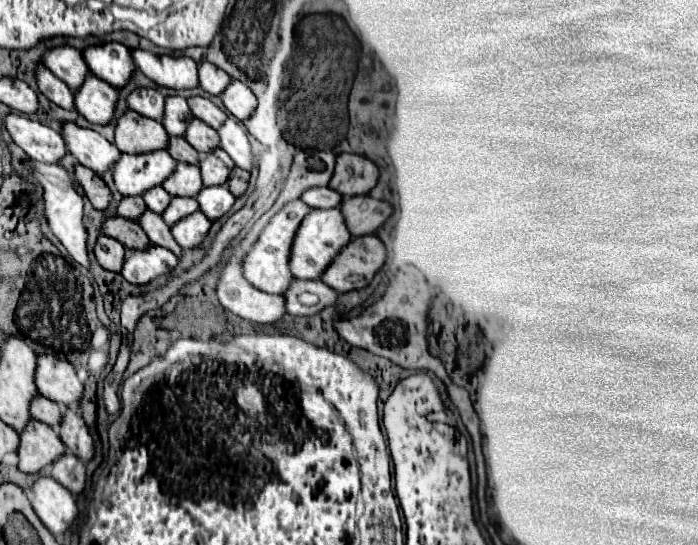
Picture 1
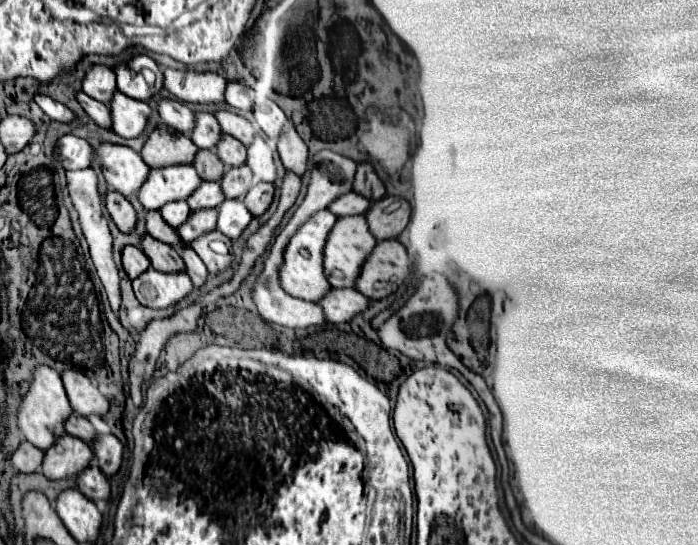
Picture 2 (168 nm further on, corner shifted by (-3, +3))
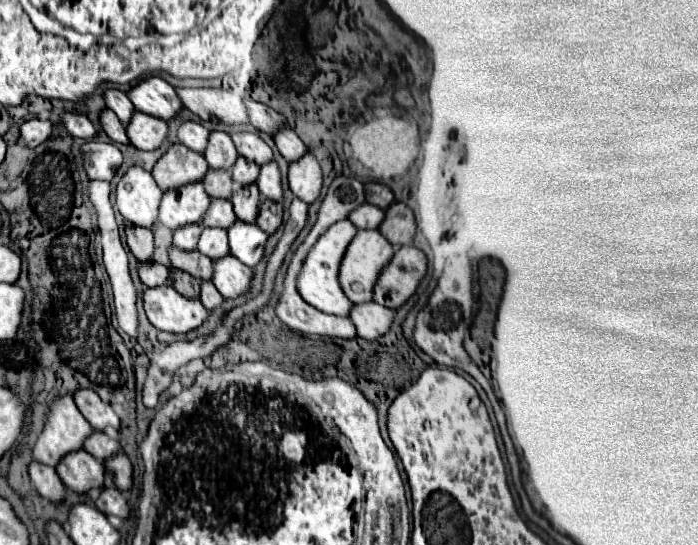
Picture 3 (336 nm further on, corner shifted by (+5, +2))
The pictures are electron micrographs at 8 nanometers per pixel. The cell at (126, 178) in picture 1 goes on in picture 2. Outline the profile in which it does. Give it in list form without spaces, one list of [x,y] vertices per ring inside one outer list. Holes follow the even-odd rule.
[[[171,165],[165,169],[149,169],[147,181],[139,187],[137,199],[145,209],[159,209],[177,199],[187,199],[201,183],[191,165]]]

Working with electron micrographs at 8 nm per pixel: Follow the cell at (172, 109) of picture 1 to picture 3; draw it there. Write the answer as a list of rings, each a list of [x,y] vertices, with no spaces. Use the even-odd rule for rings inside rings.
[[[211,132],[209,146],[207,146],[203,156],[205,156],[205,160],[209,162],[211,168],[231,172],[231,166],[235,164],[235,158],[239,156],[239,152],[235,150],[235,144],[231,142],[229,134],[225,134],[225,132]]]

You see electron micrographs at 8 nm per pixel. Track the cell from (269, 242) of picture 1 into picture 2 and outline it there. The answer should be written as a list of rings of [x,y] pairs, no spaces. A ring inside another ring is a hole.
[[[327,209],[317,211],[295,231],[291,241],[285,245],[283,265],[279,269],[279,283],[293,297],[299,297],[305,301],[319,301],[329,291],[331,285],[327,283],[323,275],[323,245],[325,245],[327,233],[331,231],[333,223],[335,223],[335,215],[331,211]]]

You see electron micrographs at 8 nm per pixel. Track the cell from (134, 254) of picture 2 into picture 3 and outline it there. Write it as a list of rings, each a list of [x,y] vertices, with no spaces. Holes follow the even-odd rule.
[[[139,264],[139,278],[147,286],[171,286],[171,268],[163,264]]]

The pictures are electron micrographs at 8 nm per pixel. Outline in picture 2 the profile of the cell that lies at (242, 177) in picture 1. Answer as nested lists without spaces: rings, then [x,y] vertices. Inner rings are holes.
[[[255,183],[243,197],[243,203],[249,207],[253,215],[261,215],[271,205],[271,199],[273,199],[273,185]]]

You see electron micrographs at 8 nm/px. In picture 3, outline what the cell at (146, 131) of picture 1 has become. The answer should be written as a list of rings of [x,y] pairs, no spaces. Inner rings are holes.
[[[175,144],[155,164],[153,178],[159,184],[159,188],[167,192],[167,190],[177,190],[185,184],[203,182],[207,170],[209,170],[207,160],[201,154],[187,150],[187,146],[183,144]]]

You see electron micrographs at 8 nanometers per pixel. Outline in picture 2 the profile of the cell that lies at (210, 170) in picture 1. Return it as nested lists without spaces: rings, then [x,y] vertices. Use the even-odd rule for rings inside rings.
[[[237,165],[237,167],[229,167],[223,177],[219,179],[219,185],[225,193],[225,197],[243,197],[247,193],[247,189],[253,185],[253,175],[249,171],[247,165]]]

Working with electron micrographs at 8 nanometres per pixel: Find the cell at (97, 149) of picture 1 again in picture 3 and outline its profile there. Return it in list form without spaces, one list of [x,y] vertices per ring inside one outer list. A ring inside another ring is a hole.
[[[131,166],[117,186],[117,208],[127,222],[153,230],[159,222],[159,202],[163,190],[157,186],[153,176],[139,166]]]

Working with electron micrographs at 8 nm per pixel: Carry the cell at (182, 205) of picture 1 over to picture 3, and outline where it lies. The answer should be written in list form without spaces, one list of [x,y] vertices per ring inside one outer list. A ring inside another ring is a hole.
[[[203,228],[199,238],[199,252],[209,258],[223,258],[223,254],[231,254],[227,232],[221,228]]]

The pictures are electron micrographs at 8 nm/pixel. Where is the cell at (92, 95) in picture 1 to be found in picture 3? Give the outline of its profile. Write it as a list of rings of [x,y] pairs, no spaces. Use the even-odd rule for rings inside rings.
[[[135,112],[131,122],[127,124],[127,134],[131,138],[131,144],[139,150],[157,150],[169,136],[167,122],[159,118],[151,118],[149,114]]]

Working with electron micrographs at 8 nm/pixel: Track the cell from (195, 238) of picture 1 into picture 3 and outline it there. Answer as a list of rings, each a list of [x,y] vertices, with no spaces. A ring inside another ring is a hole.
[[[235,256],[215,260],[213,284],[225,298],[239,298],[251,290],[251,268],[239,262]]]

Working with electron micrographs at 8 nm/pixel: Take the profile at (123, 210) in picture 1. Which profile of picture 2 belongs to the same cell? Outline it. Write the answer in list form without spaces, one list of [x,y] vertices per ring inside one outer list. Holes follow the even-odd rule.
[[[147,211],[145,213],[145,227],[147,227],[151,237],[155,237],[155,239],[159,239],[163,243],[169,243],[173,247],[177,247],[181,243],[181,239],[175,233],[175,229],[171,229],[157,211]]]

